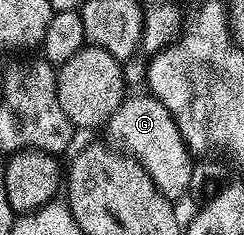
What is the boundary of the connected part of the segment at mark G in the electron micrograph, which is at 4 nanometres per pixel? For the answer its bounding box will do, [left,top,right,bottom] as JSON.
[105,95,193,199]

